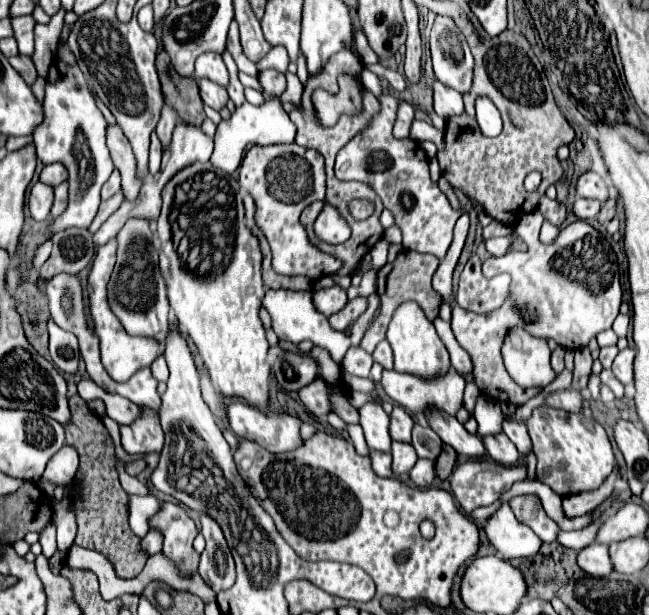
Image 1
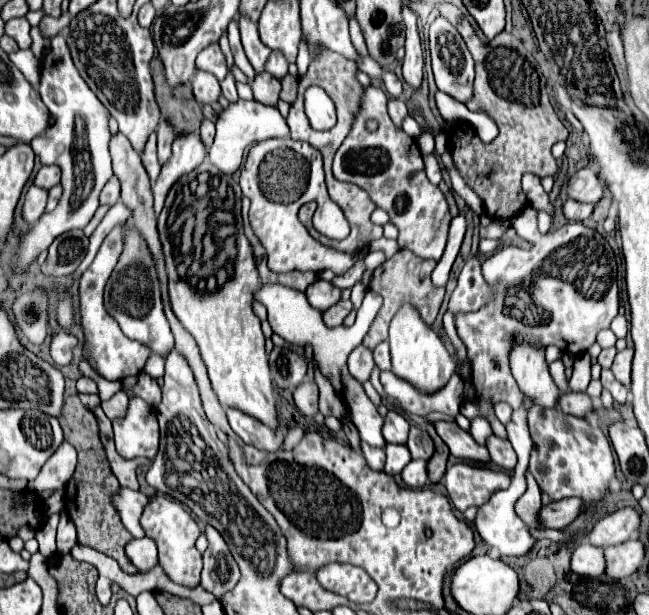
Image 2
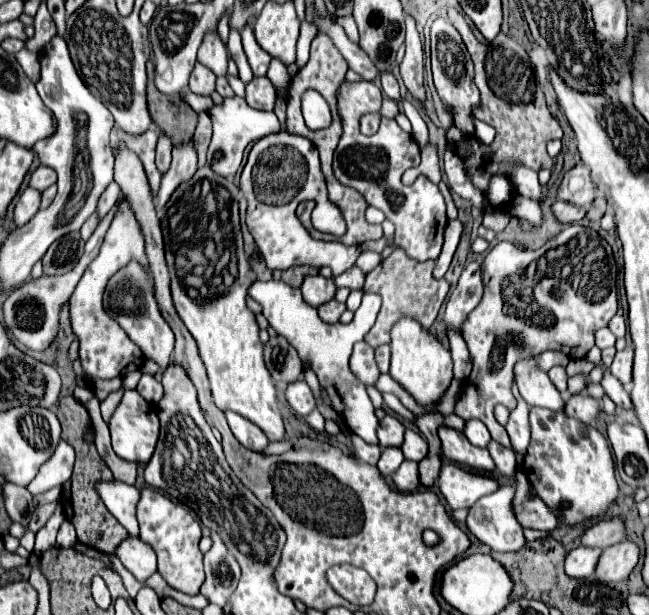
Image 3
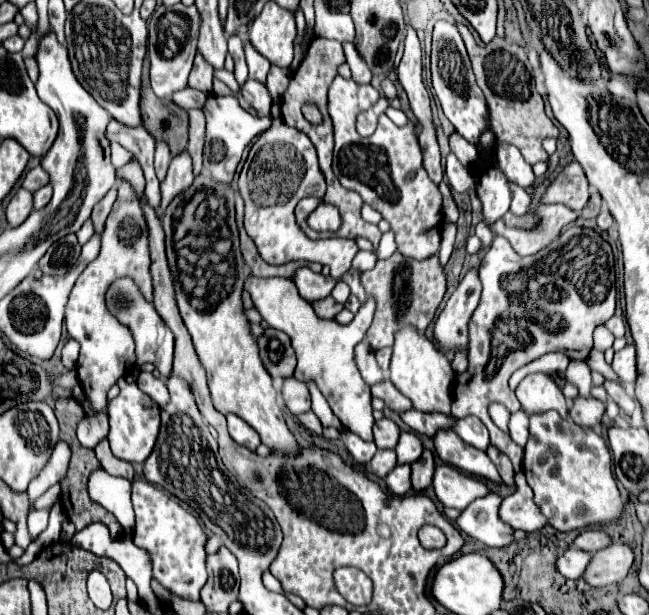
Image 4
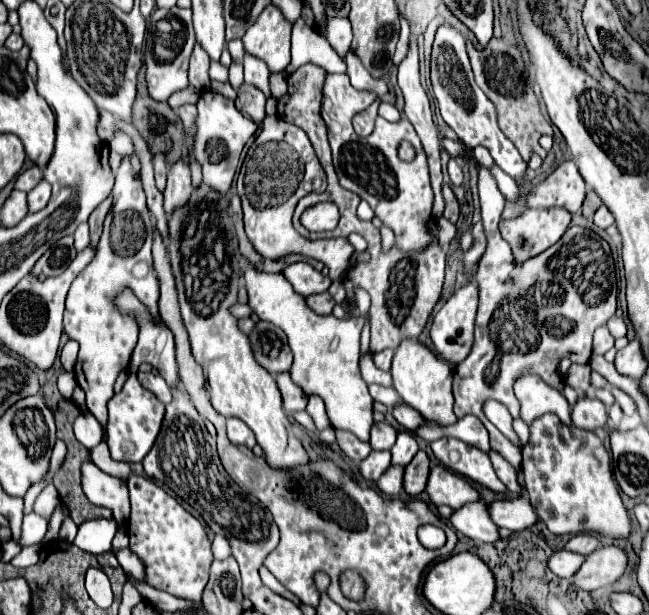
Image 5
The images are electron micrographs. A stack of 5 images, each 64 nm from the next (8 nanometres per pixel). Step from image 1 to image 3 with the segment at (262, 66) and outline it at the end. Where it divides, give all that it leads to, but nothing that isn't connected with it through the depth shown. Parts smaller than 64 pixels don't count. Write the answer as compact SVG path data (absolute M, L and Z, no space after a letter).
M272 58L266 76L272 80L272 84L276 86L278 92L280 92L280 88L286 84L286 80L290 80L290 76L288 76L288 72L286 72L286 66L284 66L282 60L278 60L278 58Z

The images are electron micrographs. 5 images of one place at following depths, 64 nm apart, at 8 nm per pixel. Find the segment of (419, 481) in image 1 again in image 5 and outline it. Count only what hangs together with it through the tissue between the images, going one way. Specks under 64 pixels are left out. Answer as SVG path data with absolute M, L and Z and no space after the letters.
M390 466L378 480L378 488L388 496L400 496L404 492L404 466Z

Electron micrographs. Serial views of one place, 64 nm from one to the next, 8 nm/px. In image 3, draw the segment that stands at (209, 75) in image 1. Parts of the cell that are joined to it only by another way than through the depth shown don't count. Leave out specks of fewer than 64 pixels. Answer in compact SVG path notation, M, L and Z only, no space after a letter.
M206 36L204 44L200 46L198 52L198 62L210 68L216 76L224 76L228 70L228 58L226 58L226 46L222 40L216 36Z

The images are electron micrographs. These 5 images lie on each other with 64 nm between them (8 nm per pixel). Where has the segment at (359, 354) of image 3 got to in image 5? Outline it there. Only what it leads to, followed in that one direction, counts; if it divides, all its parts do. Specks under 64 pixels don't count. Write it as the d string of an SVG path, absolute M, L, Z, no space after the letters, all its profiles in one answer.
M366 352L360 356L360 372L362 372L362 378L368 382L368 384L382 384L382 386L392 386L392 378L388 372L382 372L380 368L374 366L374 360L372 360L372 352Z

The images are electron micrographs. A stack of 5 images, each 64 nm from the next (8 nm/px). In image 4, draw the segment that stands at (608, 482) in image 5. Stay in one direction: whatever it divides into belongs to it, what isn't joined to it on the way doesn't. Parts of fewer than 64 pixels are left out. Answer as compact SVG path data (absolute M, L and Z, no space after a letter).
M538 412L530 416L530 440L524 448L524 474L534 490L534 500L560 532L578 530L590 524L614 522L622 512L622 498L612 472L612 456L600 434L580 428L558 412Z

